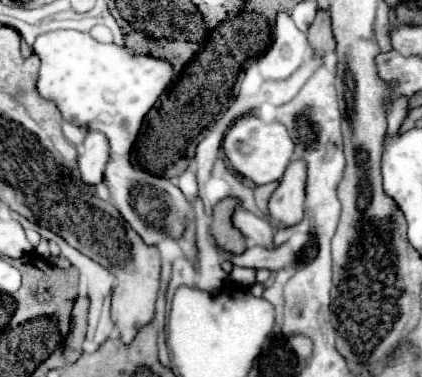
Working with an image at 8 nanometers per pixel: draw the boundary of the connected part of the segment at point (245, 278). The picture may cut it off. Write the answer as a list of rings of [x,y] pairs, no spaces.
[[[234,267],[234,269],[230,271],[230,279],[232,279],[236,285],[250,287],[250,285],[256,281],[256,271],[254,271],[254,269],[246,269],[246,267]]]

